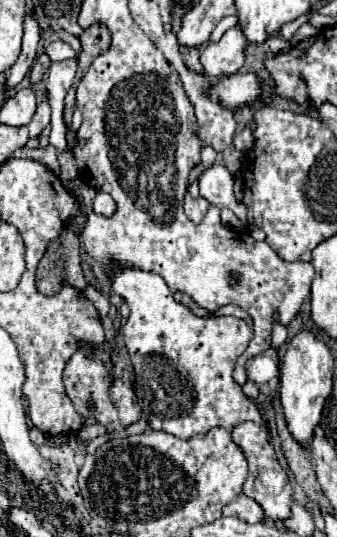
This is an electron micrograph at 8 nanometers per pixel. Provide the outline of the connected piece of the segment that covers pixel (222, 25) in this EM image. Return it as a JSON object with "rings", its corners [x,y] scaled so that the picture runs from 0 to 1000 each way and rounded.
{"rings":[[[671,30],[671,34],[659,34],[659,37],[647,41],[647,48],[635,52],[635,60],[623,63],[623,78],[647,78],[647,74],[659,71],[659,63],[665,63],[677,52],[694,52],[694,48],[706,48],[706,34],[700,34],[700,30]]]}

